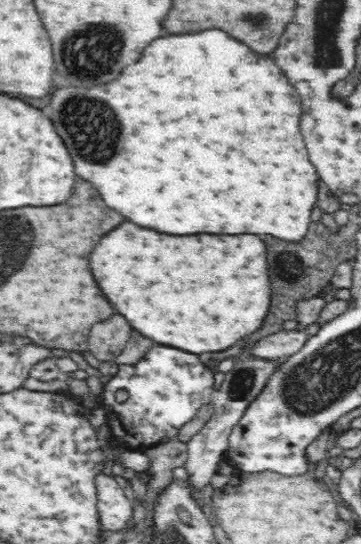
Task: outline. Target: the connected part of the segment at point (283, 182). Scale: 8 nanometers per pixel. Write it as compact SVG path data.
M204 30L196 34L172 34L164 36L160 40L154 40L140 56L136 64L130 64L124 68L124 72L112 80L112 84L100 84L92 88L58 88L50 96L50 112L46 112L50 120L56 124L56 130L64 138L72 160L76 174L88 182L92 182L98 192L102 192L104 202L124 214L130 222L152 228L164 234L270 234L280 240L299 243L310 235L313 228L310 222L312 206L316 204L318 194L319 174L316 174L314 166L308 160L308 150L304 148L304 140L300 134L300 96L296 96L296 90L292 84L288 84L288 78L280 68L274 64L274 60L264 58L256 52L252 52L246 44L230 38L222 30Z

